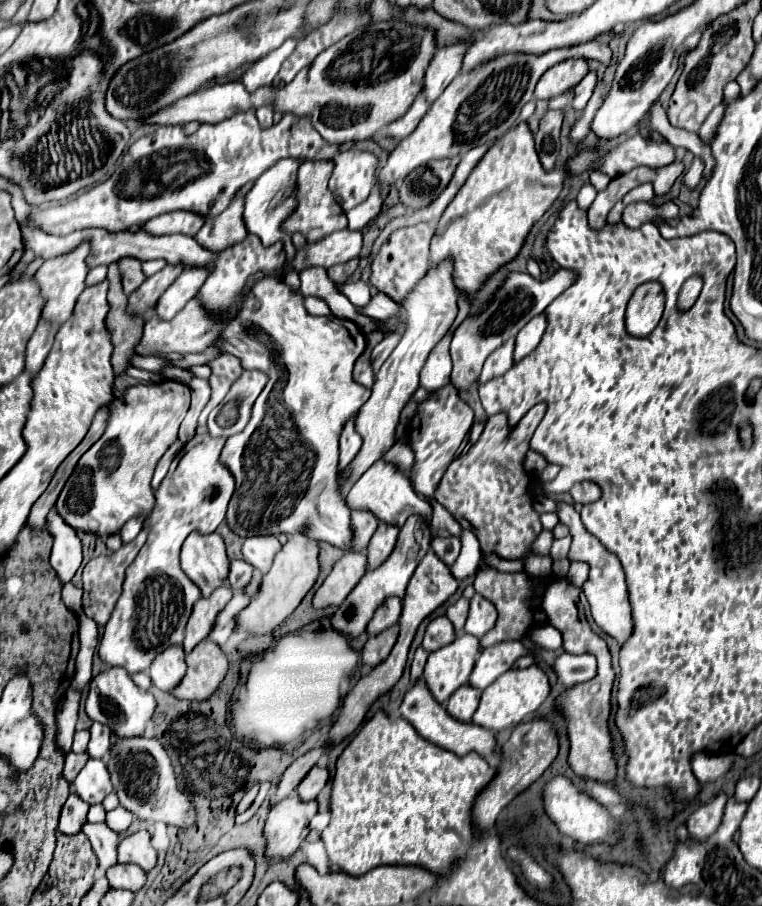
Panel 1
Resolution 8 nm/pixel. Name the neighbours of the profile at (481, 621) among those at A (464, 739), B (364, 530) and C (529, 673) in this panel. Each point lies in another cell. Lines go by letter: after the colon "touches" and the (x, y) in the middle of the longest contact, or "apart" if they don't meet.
A: apart
B: apart
C: apart

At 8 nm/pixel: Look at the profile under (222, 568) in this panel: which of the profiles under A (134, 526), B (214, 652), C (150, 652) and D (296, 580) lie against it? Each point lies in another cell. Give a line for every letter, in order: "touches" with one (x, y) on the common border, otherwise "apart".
A: apart
B: apart
C: touches (180, 563)
D: apart

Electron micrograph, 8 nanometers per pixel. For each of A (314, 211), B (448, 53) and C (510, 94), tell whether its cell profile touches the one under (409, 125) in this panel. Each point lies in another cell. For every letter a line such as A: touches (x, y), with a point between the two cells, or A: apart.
A: apart
B: touches (425, 97)
C: touches (417, 124)

